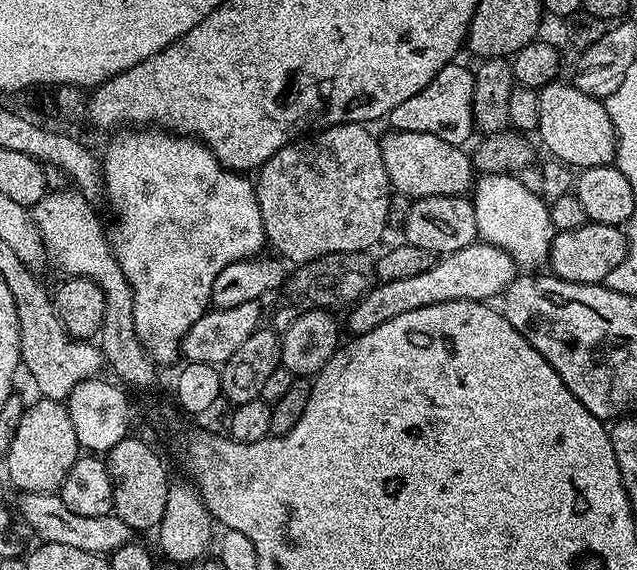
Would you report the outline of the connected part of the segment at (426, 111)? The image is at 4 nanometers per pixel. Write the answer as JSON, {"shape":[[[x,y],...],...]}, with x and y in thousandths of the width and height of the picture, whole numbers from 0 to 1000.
{"shape":[[[721,109],[699,112],[659,158],[659,165],[647,165],[636,179],[628,179],[609,205],[611,223],[620,232],[628,228],[647,228],[666,235],[684,235],[684,242],[697,242],[705,253],[730,254],[738,237],[746,237],[744,188],[741,186],[741,165],[744,163],[744,126],[732,121]]]}

